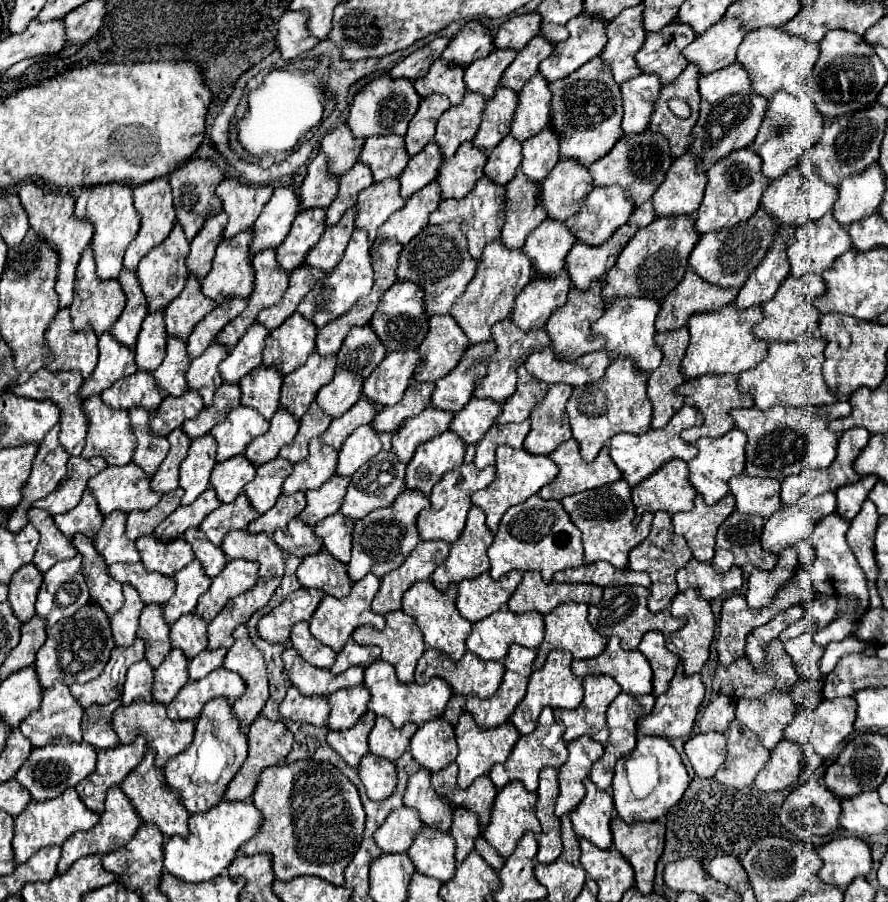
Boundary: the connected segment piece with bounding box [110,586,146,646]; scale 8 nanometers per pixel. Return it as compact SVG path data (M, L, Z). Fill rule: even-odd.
M124 586L124 606L110 618L112 622L112 636L116 640L116 646L130 646L134 644L136 630L138 630L138 618L142 614L142 608L146 606L142 598L138 596L136 588Z

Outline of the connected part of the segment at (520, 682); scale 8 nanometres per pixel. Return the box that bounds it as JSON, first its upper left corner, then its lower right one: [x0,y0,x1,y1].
[466,644,536,728]

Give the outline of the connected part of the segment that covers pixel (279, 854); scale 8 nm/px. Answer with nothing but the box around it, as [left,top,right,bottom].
[240,760,364,886]

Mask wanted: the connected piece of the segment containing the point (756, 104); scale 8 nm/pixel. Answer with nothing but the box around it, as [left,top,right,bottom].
[690,64,768,170]

